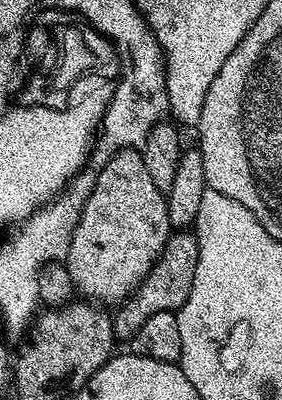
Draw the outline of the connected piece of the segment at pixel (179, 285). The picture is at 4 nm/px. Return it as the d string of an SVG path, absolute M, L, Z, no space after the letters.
M178 229L171 234L164 245L160 257L152 265L152 269L144 277L144 281L135 289L133 295L125 300L113 312L112 329L114 338L118 341L128 341L148 321L153 311L159 309L177 309L192 293L192 281L196 277L196 261L198 260L198 237L186 229Z

